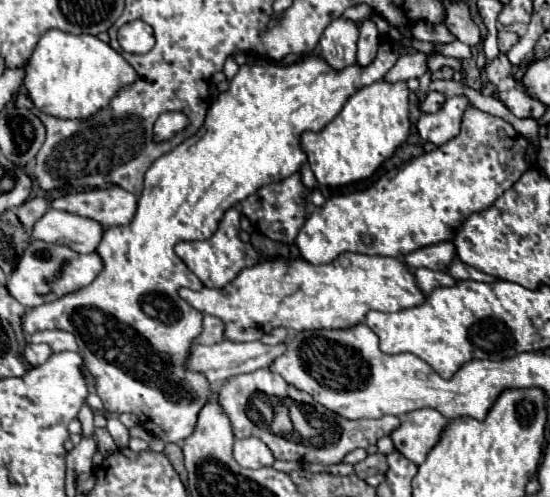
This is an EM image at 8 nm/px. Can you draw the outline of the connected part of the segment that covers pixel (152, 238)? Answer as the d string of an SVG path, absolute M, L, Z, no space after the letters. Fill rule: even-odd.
M383 43L377 51L377 57L373 59L373 63L369 67L359 67L359 65L351 65L339 73L335 73L321 57L301 57L299 61L291 63L291 65L279 65L279 63L247 63L247 65L241 65L237 75L231 79L231 87L229 91L221 93L217 97L217 101L211 103L209 111L207 111L207 117L205 117L205 123L203 123L203 129L199 129L199 133L195 133L195 137L189 137L187 141L183 141L179 147L175 147L171 153L163 155L161 159L157 159L151 169L145 173L145 189L143 189L143 195L139 197L139 207L137 207L137 215L135 219L129 223L129 225L121 225L121 227L107 227L105 233L103 233L103 239L97 247L97 253L101 255L105 267L103 271L95 277L95 281L75 293L69 293L53 303L47 303L47 305L41 305L41 307L35 307L31 311L25 313L25 319L23 319L23 331L25 335L31 335L35 331L43 331L43 329L63 329L63 331L69 331L75 335L77 339L77 345L81 349L81 353L85 355L85 367L87 371L91 373L91 377L95 379L95 393L101 397L103 405L105 405L105 411L109 413L115 413L115 415L121 415L121 413L133 413L137 415L137 419L141 421L141 425L155 437L163 439L165 443L179 443L183 439L187 439L193 431L195 431L195 425L197 425L197 415L199 411L205 407L205 403L211 399L211 385L207 381L207 377L199 371L189 371L185 369L187 361L189 361L189 353L191 353L191 347L195 343L195 339L201 335L203 331L203 313L193 309L187 301L183 301L179 297L179 289L181 287L187 287L187 289L193 289L193 291L199 291L203 289L203 283L187 269L187 265L183 265L183 261L175 255L175 245L181 243L181 241L199 241L199 239L207 239L213 235L213 231L217 229L217 223L223 219L223 213L227 209L231 209L233 205L237 205L239 201L243 201L245 197L249 197L251 193L255 193L259 187L263 185L269 185L269 183L275 183L275 181L281 181L285 177L289 177L291 173L297 173L299 167L307 161L307 155L303 153L301 149L301 143L299 143L299 137L303 131L321 131L329 121L333 121L337 117L337 113L341 111L341 107L345 105L345 101L361 87L365 85L371 85L375 81L381 81L385 77L385 73L391 69L391 65L397 61L397 57L401 55L403 51L395 45L395 43Z

